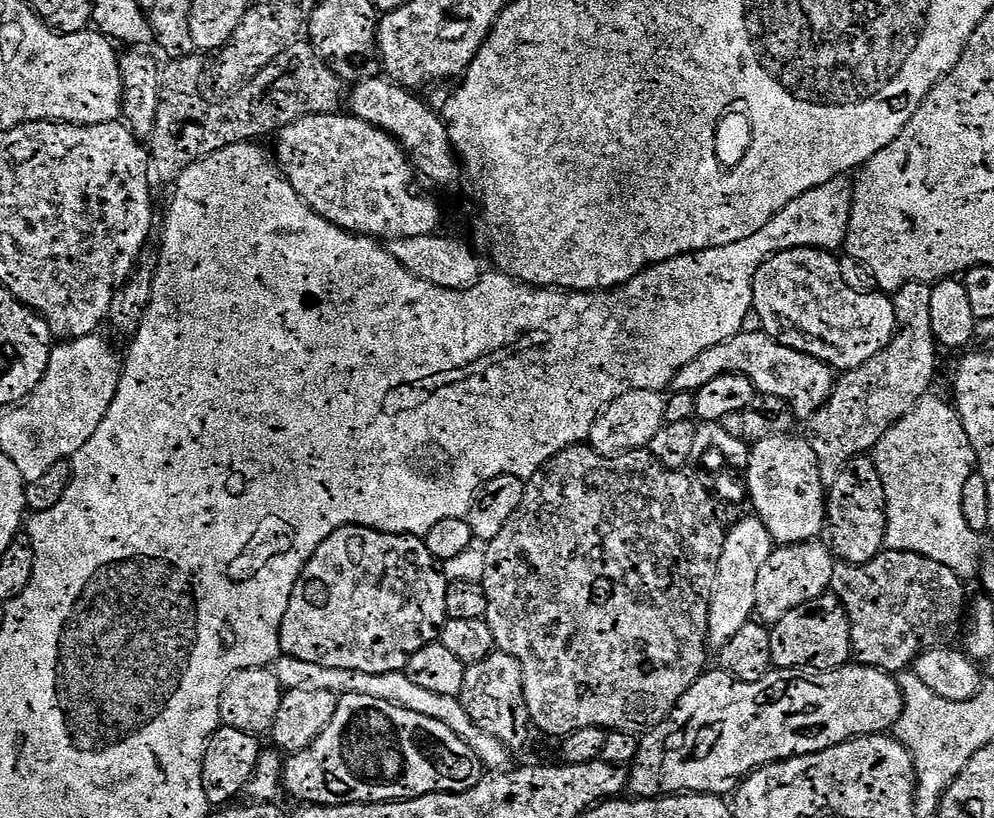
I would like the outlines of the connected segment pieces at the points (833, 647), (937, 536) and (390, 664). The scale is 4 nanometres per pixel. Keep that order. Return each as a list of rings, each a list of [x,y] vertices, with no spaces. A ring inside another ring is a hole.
[[[825,594],[816,600],[790,610],[781,620],[775,621],[772,634],[772,662],[777,669],[814,668],[827,670],[843,668],[853,659],[852,624],[848,621],[849,609],[840,605],[833,594]]]
[[[921,403],[910,414],[902,417],[874,449],[874,458],[888,493],[888,533],[884,542],[887,550],[925,555],[952,571],[960,568],[960,574],[972,572],[972,568],[976,569],[976,536],[964,528],[964,516],[960,516],[960,488],[964,488],[964,480],[973,483],[968,477],[968,468],[977,466],[978,453],[955,407],[951,403],[928,403]]]
[[[348,524],[340,528],[310,558],[310,562],[302,570],[300,581],[294,586],[294,594],[290,598],[290,606],[282,618],[280,627],[280,650],[285,657],[314,663],[318,667],[337,668],[340,671],[362,671],[372,678],[388,676],[391,672],[403,673],[407,669],[410,658],[418,654],[427,644],[435,644],[441,639],[442,629],[450,619],[450,582],[440,573],[441,565],[432,557],[427,543],[418,536],[399,536],[389,532],[379,532],[373,528],[363,528],[357,524]]]

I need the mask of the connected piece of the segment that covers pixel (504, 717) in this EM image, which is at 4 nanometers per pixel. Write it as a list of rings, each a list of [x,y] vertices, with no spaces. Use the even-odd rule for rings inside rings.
[[[499,650],[485,660],[469,663],[464,669],[464,685],[458,697],[464,703],[464,712],[485,732],[508,748],[520,748],[528,740],[530,721],[522,666],[512,656]]]

